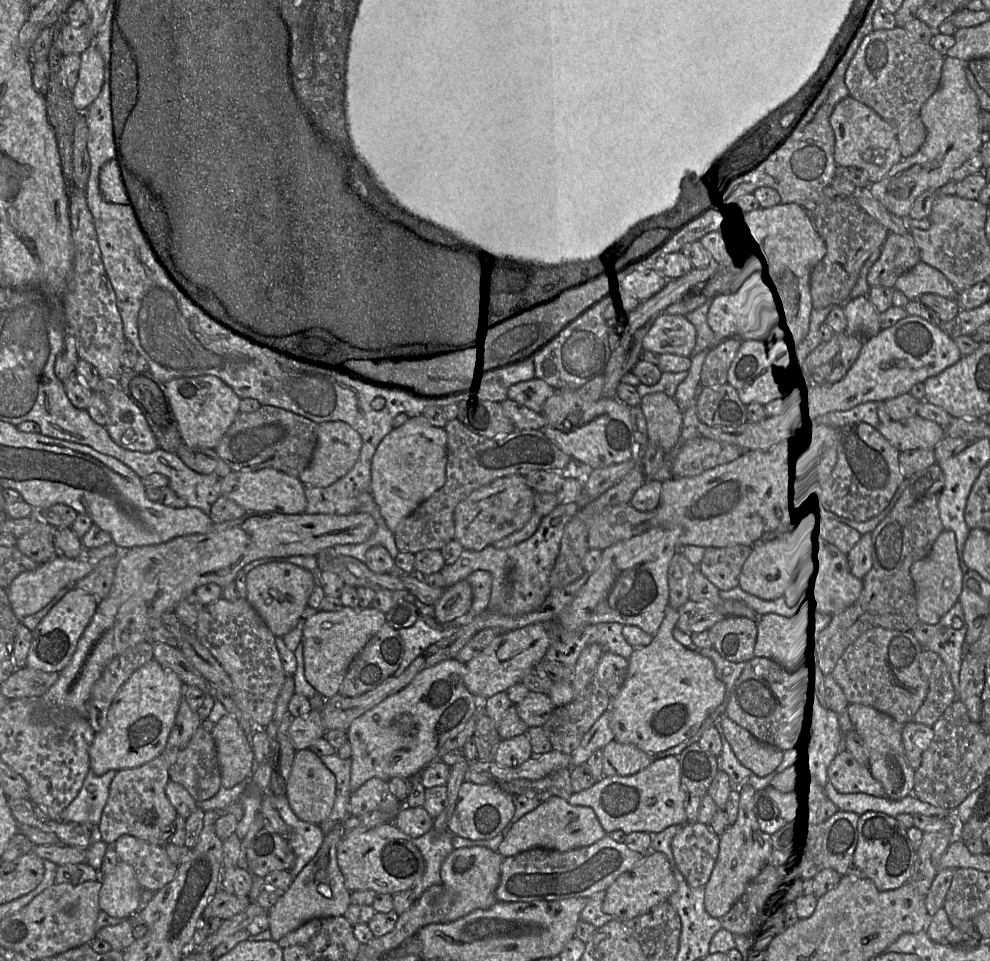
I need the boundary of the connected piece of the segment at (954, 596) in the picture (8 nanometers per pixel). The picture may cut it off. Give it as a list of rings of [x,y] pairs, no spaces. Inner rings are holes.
[[[944,530],[934,542],[928,555],[913,563],[910,575],[915,586],[918,621],[936,624],[958,602],[962,591],[963,574],[959,565],[956,537],[953,531]]]

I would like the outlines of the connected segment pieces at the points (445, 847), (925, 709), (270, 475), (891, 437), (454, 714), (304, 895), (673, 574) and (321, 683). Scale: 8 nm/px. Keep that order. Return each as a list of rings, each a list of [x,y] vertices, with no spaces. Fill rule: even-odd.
[[[431,830],[418,838],[412,839],[413,844],[418,848],[425,862],[424,873],[412,888],[414,901],[428,887],[442,883],[440,868],[444,859],[454,849],[452,836],[448,831],[435,832]]]
[[[923,650],[919,658],[920,671],[927,682],[928,692],[913,717],[913,722],[932,727],[946,708],[956,699],[948,669],[941,657]]]
[[[265,468],[258,471],[232,471],[220,480],[220,494],[233,500],[246,511],[302,514],[307,506],[304,484],[299,478]]]
[[[918,415],[881,423],[876,428],[899,452],[934,449],[945,437],[944,428]]]
[[[457,659],[442,661],[421,671],[411,683],[398,693],[386,698],[371,710],[352,721],[346,731],[351,747],[350,790],[358,789],[373,777],[388,781],[392,777],[412,779],[438,758],[442,745],[455,737],[470,717],[478,711],[478,700],[465,686],[466,665]]]
[[[342,824],[336,825],[329,831],[315,856],[293,878],[292,883],[277,902],[267,910],[272,940],[279,941],[310,919],[344,916],[350,904],[350,891],[344,885],[344,877],[337,863],[337,845],[343,835]]]
[[[680,551],[672,557],[668,568],[669,605],[672,608],[677,609],[689,600],[690,580],[697,567]]]
[[[345,606],[333,612],[318,610],[305,621],[302,638],[304,673],[319,695],[330,699],[339,694],[352,661],[385,623],[385,614],[377,609]]]

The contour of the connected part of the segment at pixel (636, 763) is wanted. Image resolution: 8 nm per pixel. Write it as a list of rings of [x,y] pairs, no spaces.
[[[612,740],[602,749],[604,776],[629,776],[646,768],[655,759],[655,755],[639,749],[633,744]]]

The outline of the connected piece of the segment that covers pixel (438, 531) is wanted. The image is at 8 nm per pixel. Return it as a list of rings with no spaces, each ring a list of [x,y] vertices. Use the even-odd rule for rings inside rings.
[[[457,418],[448,420],[444,427],[447,433],[446,481],[442,488],[420,504],[407,516],[393,533],[395,544],[400,552],[416,554],[423,550],[441,550],[447,543],[454,540],[454,511],[456,506],[465,500],[473,491],[493,481],[510,475],[526,476],[533,471],[563,471],[571,457],[558,449],[542,432],[542,430],[525,429],[496,438],[487,438],[470,430]]]

